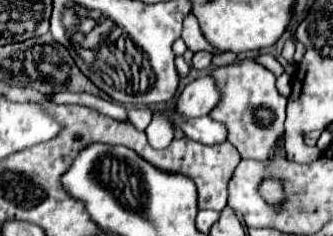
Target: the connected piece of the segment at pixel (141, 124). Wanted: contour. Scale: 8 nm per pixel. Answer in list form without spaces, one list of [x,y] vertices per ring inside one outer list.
[[[148,108],[144,109],[130,109],[128,111],[128,118],[135,128],[139,131],[145,131],[152,120],[152,111]]]

